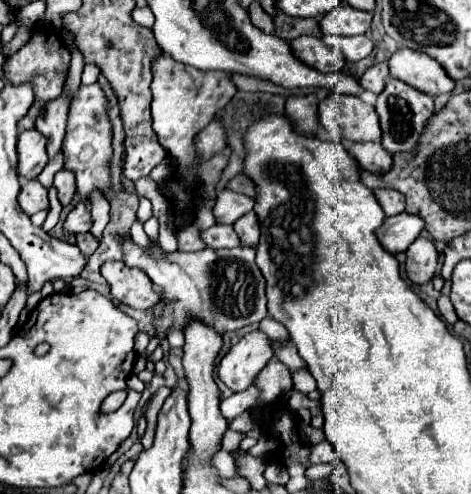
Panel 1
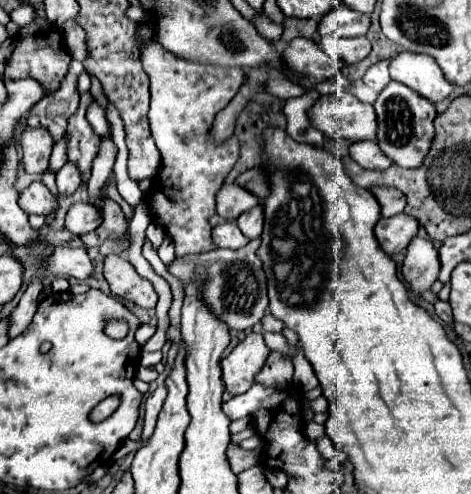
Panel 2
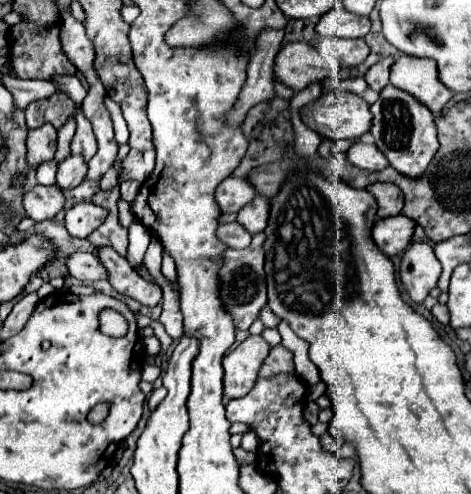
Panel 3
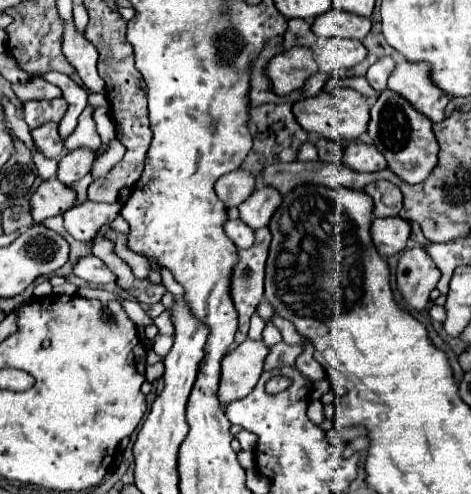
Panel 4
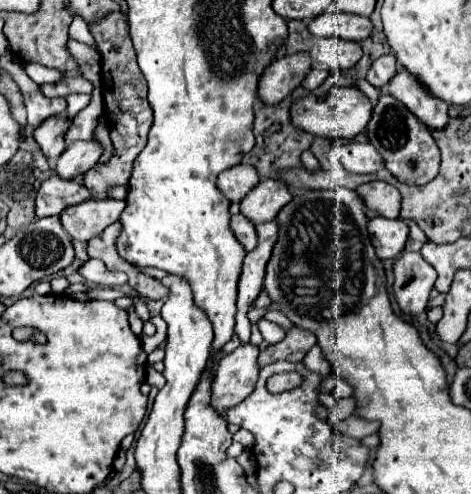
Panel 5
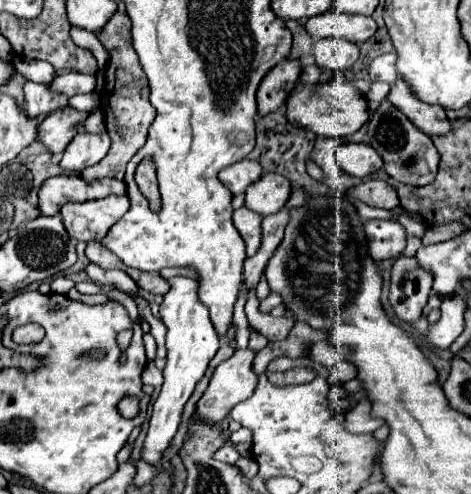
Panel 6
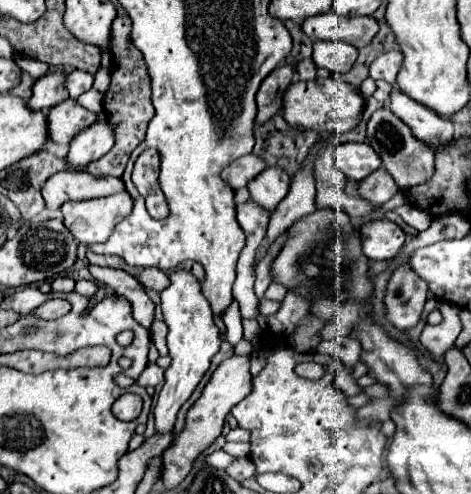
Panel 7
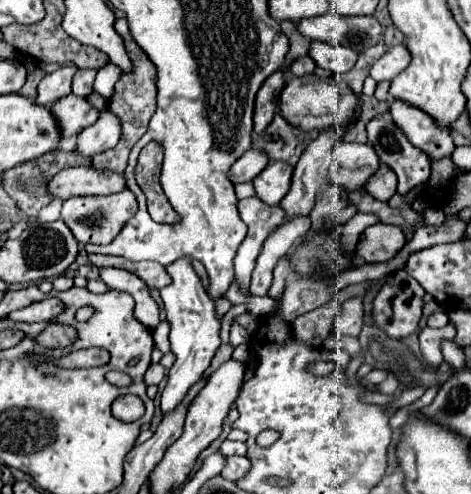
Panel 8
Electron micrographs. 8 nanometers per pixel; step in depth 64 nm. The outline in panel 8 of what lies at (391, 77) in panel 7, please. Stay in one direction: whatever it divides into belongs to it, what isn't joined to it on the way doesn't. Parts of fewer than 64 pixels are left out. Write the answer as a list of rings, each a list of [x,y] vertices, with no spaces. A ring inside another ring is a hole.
[[[400,44],[390,48],[382,58],[378,58],[372,68],[370,68],[370,76],[380,82],[380,80],[392,80],[394,76],[398,76],[406,66],[408,66],[408,50]]]

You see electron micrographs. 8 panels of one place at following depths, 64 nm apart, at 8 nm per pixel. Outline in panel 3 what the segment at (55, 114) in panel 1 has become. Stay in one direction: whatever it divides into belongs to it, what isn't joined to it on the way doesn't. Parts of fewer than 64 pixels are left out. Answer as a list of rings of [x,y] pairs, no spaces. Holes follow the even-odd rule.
[[[56,88],[56,92],[50,98],[32,102],[26,108],[26,124],[28,128],[40,128],[42,124],[52,124],[56,130],[60,130],[74,110],[76,102],[66,92]]]

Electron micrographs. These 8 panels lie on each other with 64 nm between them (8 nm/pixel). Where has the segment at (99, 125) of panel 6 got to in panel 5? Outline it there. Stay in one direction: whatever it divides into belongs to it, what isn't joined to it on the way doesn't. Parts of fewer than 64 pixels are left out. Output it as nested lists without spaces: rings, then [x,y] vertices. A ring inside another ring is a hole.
[[[100,116],[98,118],[98,126],[95,130],[95,136],[96,138],[102,143],[104,152],[101,156],[98,164],[107,162],[113,153],[113,145],[110,139],[110,130],[109,128],[104,124],[103,118]]]

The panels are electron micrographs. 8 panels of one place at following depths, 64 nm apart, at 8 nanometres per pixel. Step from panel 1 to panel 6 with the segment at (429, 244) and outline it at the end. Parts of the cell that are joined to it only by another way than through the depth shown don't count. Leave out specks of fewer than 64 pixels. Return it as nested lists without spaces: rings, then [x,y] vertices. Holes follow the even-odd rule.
[[[402,256],[394,262],[390,304],[400,320],[414,322],[420,318],[430,288],[432,288],[432,274],[424,270],[414,256],[412,258]]]

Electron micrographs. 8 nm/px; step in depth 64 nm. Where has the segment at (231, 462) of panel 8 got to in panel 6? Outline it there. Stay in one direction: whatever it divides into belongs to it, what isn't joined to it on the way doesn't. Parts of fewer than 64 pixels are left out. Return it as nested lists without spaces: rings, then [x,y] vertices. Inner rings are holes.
[[[240,456],[238,462],[236,462],[236,466],[242,470],[242,474],[244,474],[246,478],[254,478],[256,472],[258,472],[258,464],[256,464],[256,460],[250,458],[250,456]]]

